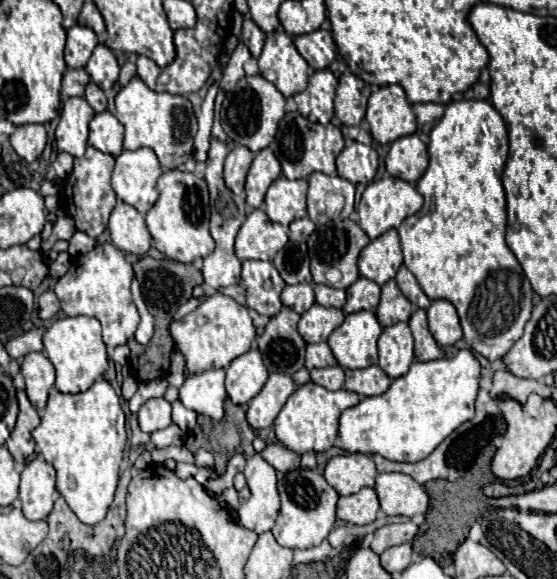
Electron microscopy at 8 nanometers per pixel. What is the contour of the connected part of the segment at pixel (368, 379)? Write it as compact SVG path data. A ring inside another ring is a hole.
M368 366L362 370L346 370L346 384L344 388L350 392L366 396L380 396L388 390L390 378L384 374L380 366Z

